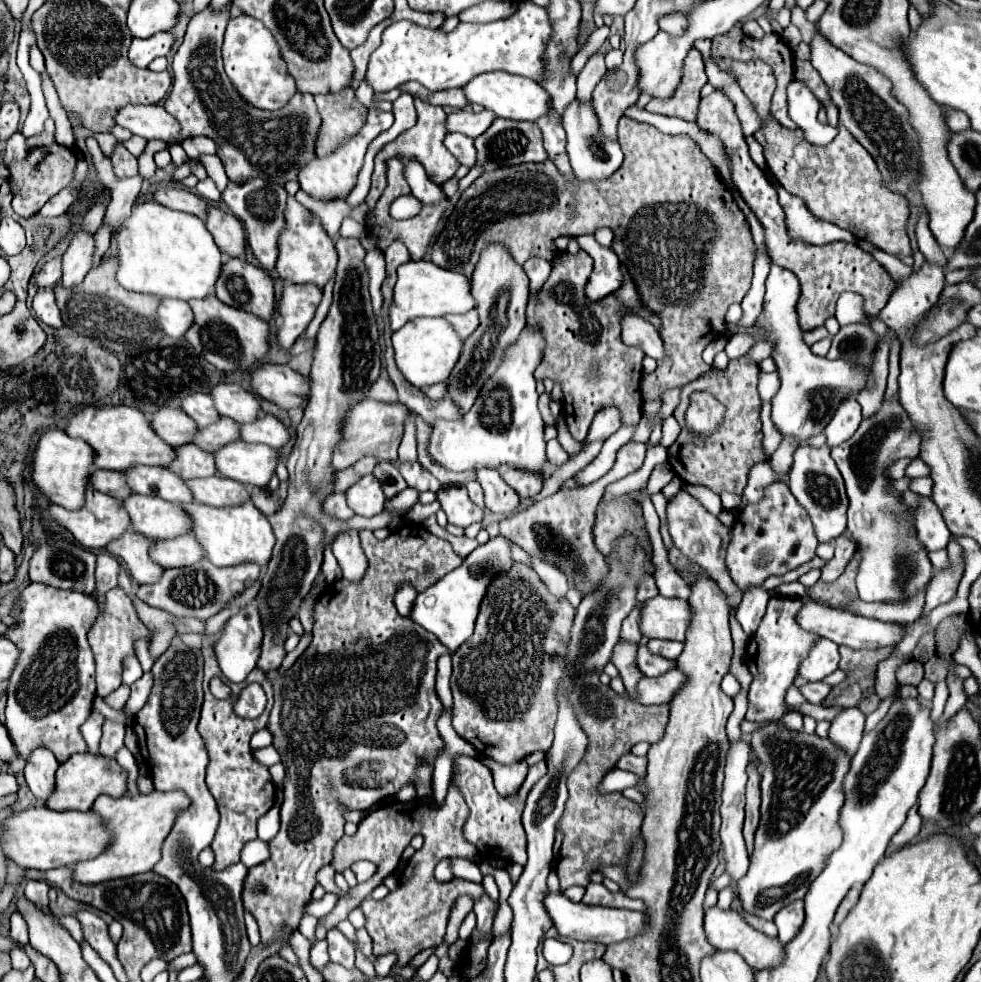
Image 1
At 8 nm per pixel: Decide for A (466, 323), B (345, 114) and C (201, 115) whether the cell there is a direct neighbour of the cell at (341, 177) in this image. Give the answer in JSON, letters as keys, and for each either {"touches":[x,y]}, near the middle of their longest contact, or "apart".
{"A":"apart","B":{"touches":[347,138]},"C":{"touches":[303,166]}}

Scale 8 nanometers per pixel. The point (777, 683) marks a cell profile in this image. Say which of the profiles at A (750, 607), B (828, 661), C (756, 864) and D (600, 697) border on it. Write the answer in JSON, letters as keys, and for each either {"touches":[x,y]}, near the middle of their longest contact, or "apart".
{"A":{"touches":[762,617]},"B":{"touches":[807,656]},"C":{"touches":[770,720]},"D":"apart"}

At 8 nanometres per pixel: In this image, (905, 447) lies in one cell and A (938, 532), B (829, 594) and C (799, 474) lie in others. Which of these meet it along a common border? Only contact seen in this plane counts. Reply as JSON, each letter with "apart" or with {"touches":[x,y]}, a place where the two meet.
{"A":{"touches":[919,538]},"B":{"touches":[856,573]},"C":{"touches":[844,487]}}

